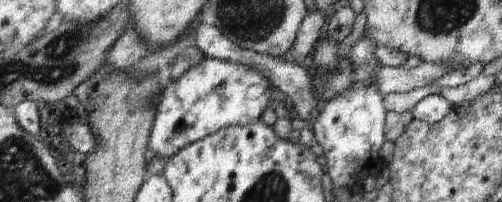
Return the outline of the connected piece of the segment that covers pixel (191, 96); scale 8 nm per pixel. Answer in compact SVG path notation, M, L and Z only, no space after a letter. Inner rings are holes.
M204 58L195 66L188 68L177 80L170 81L163 89L162 100L156 105L157 114L149 135L149 155L171 158L182 148L216 133L219 129L253 124L260 119L269 105L276 104L277 92L273 83L250 64Z

